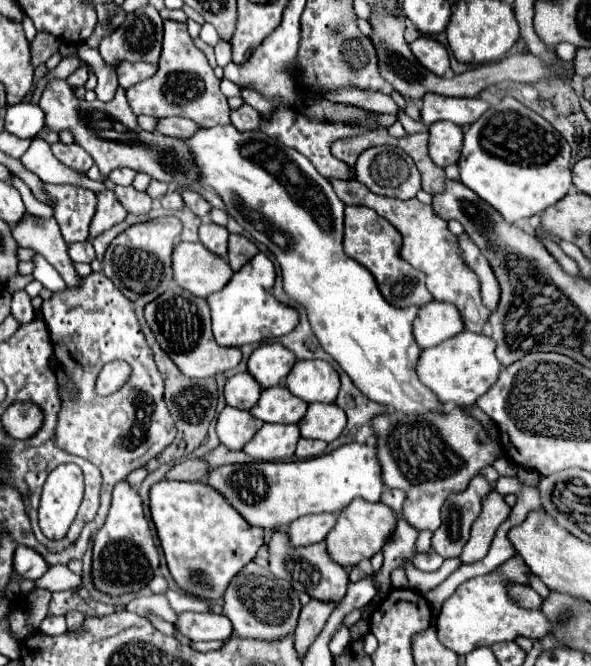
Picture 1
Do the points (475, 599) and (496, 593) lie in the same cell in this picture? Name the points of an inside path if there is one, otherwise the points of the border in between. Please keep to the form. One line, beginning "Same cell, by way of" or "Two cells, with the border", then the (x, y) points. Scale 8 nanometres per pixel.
Same cell, by way of (483, 596)

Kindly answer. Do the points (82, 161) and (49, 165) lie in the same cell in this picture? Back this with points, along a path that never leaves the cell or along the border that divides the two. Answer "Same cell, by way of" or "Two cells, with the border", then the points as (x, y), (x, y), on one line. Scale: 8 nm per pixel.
Two cells, with the border (50, 145), (53, 156), (59, 162), (65, 164), (72, 171), (85, 176)

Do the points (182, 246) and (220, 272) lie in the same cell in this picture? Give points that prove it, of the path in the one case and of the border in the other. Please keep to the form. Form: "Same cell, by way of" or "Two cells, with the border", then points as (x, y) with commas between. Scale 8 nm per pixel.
Same cell, by way of (195, 269)

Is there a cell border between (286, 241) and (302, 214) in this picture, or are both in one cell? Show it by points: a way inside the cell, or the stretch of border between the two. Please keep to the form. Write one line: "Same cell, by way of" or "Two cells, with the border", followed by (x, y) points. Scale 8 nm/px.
Same cell, by way of (293, 228)

